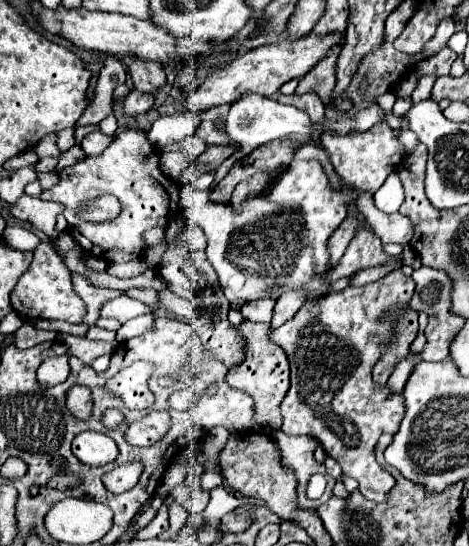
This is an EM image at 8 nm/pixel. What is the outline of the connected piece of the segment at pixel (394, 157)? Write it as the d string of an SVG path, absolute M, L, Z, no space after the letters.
M378 122L376 126L372 126L370 130L360 132L360 134L358 132L350 132L350 134L326 132L320 142L322 142L324 150L328 152L336 174L354 192L362 192L362 190L376 192L382 186L382 182L386 180L386 176L390 172L394 172L402 160L400 144L396 138L392 138L392 130L386 122Z

